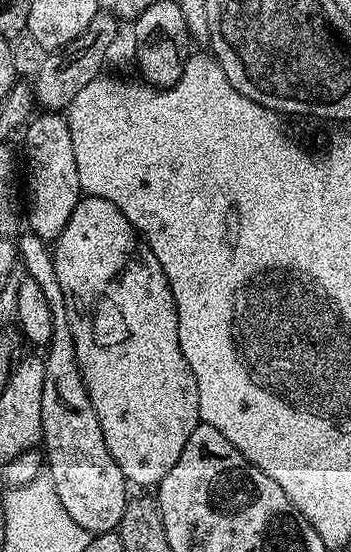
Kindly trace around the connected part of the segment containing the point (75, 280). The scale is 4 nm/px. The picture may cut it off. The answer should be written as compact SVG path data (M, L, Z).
M85 196L80 199L77 207L71 212L71 218L68 220L66 227L55 239L52 252L55 276L59 276L59 288L63 288L63 300L71 324L77 363L81 369L89 398L93 401L93 407L99 416L99 424L103 428L103 440L107 444L115 464L119 464L119 468L132 485L134 482L137 486L150 486L150 488L153 488L161 483L163 476L167 476L167 472L171 472L171 468L175 468L175 460L179 460L179 456L183 452L183 444L187 444L187 436L191 436L191 432L195 432L195 428L201 422L201 413L199 412L197 381L181 351L177 309L175 308L175 300L169 287L169 281L163 272L163 264L159 264L159 260L155 260L155 252L151 252L147 248L133 250L136 248L137 242L139 246L138 231L129 223L127 216L115 203L106 198Z

